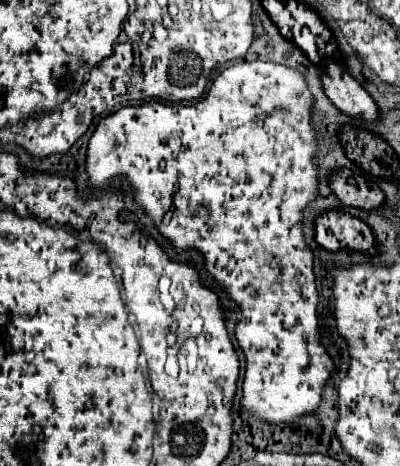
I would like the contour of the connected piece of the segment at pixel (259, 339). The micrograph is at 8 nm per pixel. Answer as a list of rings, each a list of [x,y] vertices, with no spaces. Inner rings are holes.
[[[261,60],[239,62],[239,64],[225,68],[213,80],[207,96],[191,106],[167,106],[167,104],[159,104],[159,102],[149,102],[143,106],[125,106],[125,108],[117,110],[115,114],[111,114],[99,122],[97,130],[93,132],[93,136],[89,140],[89,150],[87,150],[87,174],[91,178],[91,184],[101,186],[117,174],[127,176],[131,186],[137,192],[137,204],[153,218],[157,230],[161,234],[167,232],[165,236],[175,244],[177,250],[191,246],[197,252],[201,252],[205,258],[205,264],[207,264],[207,272],[215,278],[217,284],[225,286],[229,296],[243,308],[243,314],[247,316],[247,320],[241,320],[235,330],[235,336],[237,336],[241,350],[247,358],[247,376],[243,382],[241,408],[245,414],[253,414],[253,416],[257,416],[261,420],[269,420],[269,422],[293,422],[305,412],[315,412],[321,402],[321,390],[335,368],[331,356],[325,352],[323,344],[319,342],[319,326],[317,326],[317,314],[315,314],[319,296],[317,296],[315,276],[313,276],[313,252],[305,244],[305,238],[301,232],[301,210],[317,198],[317,194],[315,194],[317,170],[313,166],[313,158],[317,154],[317,144],[315,144],[315,130],[311,126],[311,106],[313,106],[311,92],[305,84],[305,78],[297,70],[281,66],[281,64],[273,64],[273,62],[261,62]]]

